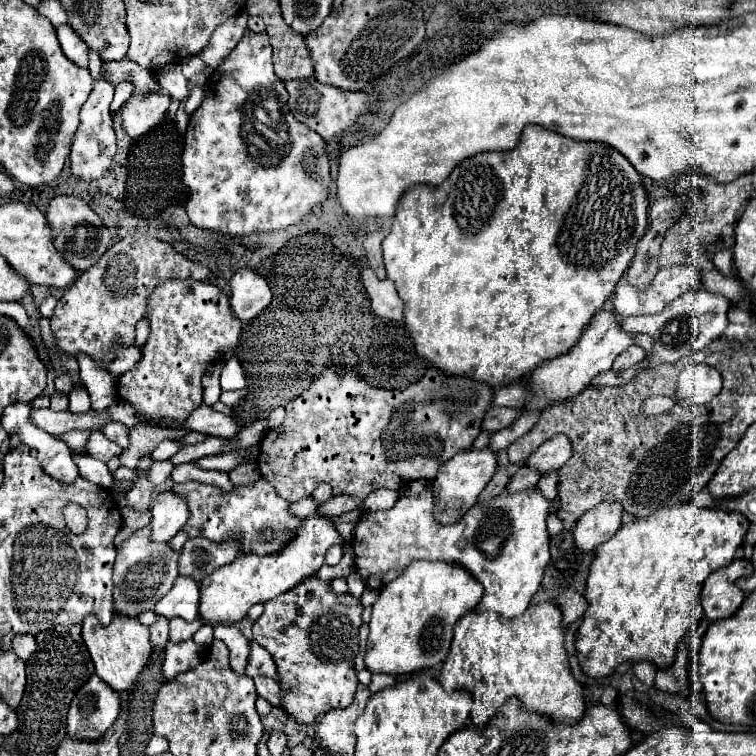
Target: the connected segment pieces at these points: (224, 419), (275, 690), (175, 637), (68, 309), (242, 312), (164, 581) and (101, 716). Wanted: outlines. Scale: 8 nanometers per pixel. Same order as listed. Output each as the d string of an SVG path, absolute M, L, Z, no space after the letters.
M205 404L199 410L195 410L195 414L191 414L191 418L187 418L187 422L177 424L177 426L183 426L183 428L195 430L195 432L203 432L207 436L223 436L223 438L231 438L243 430L243 426L235 418L225 416Z
M255 676L255 686L257 686L257 694L265 700L269 700L273 706L279 706L279 684L273 678L263 678L263 676Z
M173 618L169 622L169 640L171 642L189 640L201 626L203 626L203 622L199 622L199 618L195 618L193 622L183 622L181 618Z
M129 234L117 240L107 254L99 258L91 268L81 272L81 276L69 286L51 318L51 330L57 340L57 346L69 354L85 352L99 362L101 368L107 368L107 362L115 356L107 356L109 346L113 344L131 344L135 324L145 316L147 298L159 280L165 278L193 278L209 280L217 278L207 266L193 262L179 254L167 242L145 234Z
M241 268L231 278L231 310L239 320L253 320L271 304L267 280L251 268Z
M151 526L137 530L129 540L117 546L117 560L113 568L113 598L115 598L115 612L137 616L145 610L153 610L155 602L163 598L175 578L179 576L179 552L173 550L171 542L151 542Z
M91 676L75 694L69 716L67 734L81 740L97 740L109 730L121 712L121 696L99 676Z

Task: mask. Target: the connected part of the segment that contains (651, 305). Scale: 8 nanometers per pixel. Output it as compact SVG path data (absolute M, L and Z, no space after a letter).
M689 266L661 268L647 288L619 282L615 286L615 310L623 316L653 316L695 286L697 274Z

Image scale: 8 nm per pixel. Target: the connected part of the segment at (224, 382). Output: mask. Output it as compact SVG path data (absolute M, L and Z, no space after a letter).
M233 356L224 365L220 376L222 392L241 390L247 386L247 377L239 360Z

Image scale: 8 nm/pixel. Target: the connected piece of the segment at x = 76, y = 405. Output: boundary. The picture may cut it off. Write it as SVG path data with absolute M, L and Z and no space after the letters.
M77 384L71 394L69 394L69 410L75 414L87 412L91 408L91 400L89 400L89 392L83 384Z

